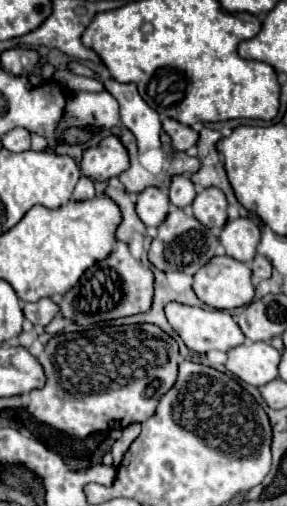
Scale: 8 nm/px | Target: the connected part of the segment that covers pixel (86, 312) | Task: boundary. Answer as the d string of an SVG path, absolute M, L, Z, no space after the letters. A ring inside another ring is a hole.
M118 242L114 252L106 260L94 264L82 274L78 286L74 286L70 292L64 294L58 308L64 318L86 328L90 324L100 324L148 312L152 306L152 296L154 296L154 272L144 264L140 264L130 254L124 242Z

